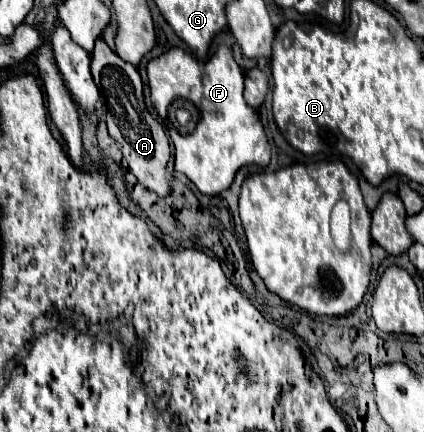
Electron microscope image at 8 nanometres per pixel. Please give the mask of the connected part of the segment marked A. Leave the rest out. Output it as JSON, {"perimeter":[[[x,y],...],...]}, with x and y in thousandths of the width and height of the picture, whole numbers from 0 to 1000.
{"perimeter":[[[241,88],[226,93],[212,157],[236,213],[236,231],[245,231],[245,245],[250,245],[255,310],[288,338],[288,356],[302,389],[316,398],[316,407],[340,435],[368,444],[373,454],[396,454],[406,444],[401,417],[392,412],[392,384],[401,370],[401,333],[382,292],[363,273],[354,273],[344,255],[340,204],[335,204],[325,162],[297,139],[288,139],[269,116],[259,116]]]}

